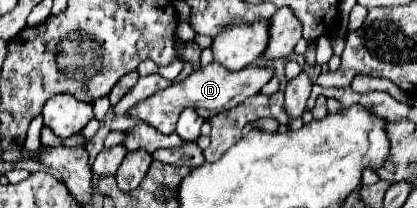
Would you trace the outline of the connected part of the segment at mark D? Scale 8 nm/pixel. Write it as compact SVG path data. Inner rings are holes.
M212 62L204 68L194 70L186 80L176 82L176 84L172 84L170 88L166 88L162 92L156 92L156 96L150 96L148 100L142 100L140 104L136 104L136 108L128 110L128 116L158 128L158 132L172 134L174 128L176 128L178 114L184 108L192 108L204 120L208 120L208 118L212 118L212 114L230 110L230 108L242 104L246 98L258 94L260 88L272 78L272 74L274 74L272 68L252 68L252 66L248 66L244 70L238 70L238 72L228 72L220 64Z

